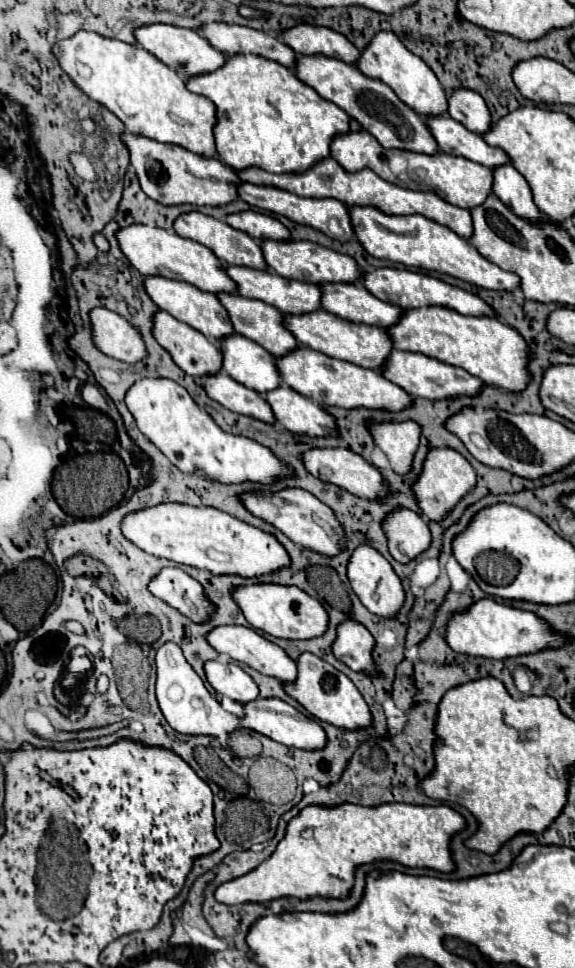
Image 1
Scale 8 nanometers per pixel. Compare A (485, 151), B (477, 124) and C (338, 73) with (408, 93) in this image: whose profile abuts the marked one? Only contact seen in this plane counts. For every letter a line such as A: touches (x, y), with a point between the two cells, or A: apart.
A: touches (436, 116)
B: touches (447, 103)
C: touches (392, 90)

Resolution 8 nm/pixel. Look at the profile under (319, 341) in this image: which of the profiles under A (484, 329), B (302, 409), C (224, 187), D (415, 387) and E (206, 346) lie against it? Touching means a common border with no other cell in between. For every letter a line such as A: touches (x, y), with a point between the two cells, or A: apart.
A: touches (391, 337)
B: apart
C: apart
D: touches (386, 360)
E: apart

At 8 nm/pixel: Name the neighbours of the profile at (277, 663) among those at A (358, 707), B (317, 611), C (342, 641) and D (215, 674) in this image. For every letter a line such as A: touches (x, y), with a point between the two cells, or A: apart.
A: touches (296, 675)
B: touches (254, 629)
C: apart
D: touches (230, 660)

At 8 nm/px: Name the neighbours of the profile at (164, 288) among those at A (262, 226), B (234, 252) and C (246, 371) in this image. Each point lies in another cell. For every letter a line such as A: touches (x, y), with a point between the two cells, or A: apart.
A: apart
B: apart
C: touches (227, 336)

